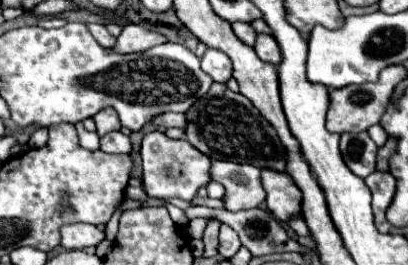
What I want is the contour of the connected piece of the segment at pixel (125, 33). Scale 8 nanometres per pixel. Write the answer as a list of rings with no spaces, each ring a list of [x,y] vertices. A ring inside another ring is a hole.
[[[126,24],[122,28],[122,34],[118,36],[118,44],[114,46],[114,52],[120,52],[120,54],[144,52],[144,50],[158,46],[158,44],[164,44],[164,42],[168,42],[166,36],[162,36],[154,30],[142,28],[138,24]]]

